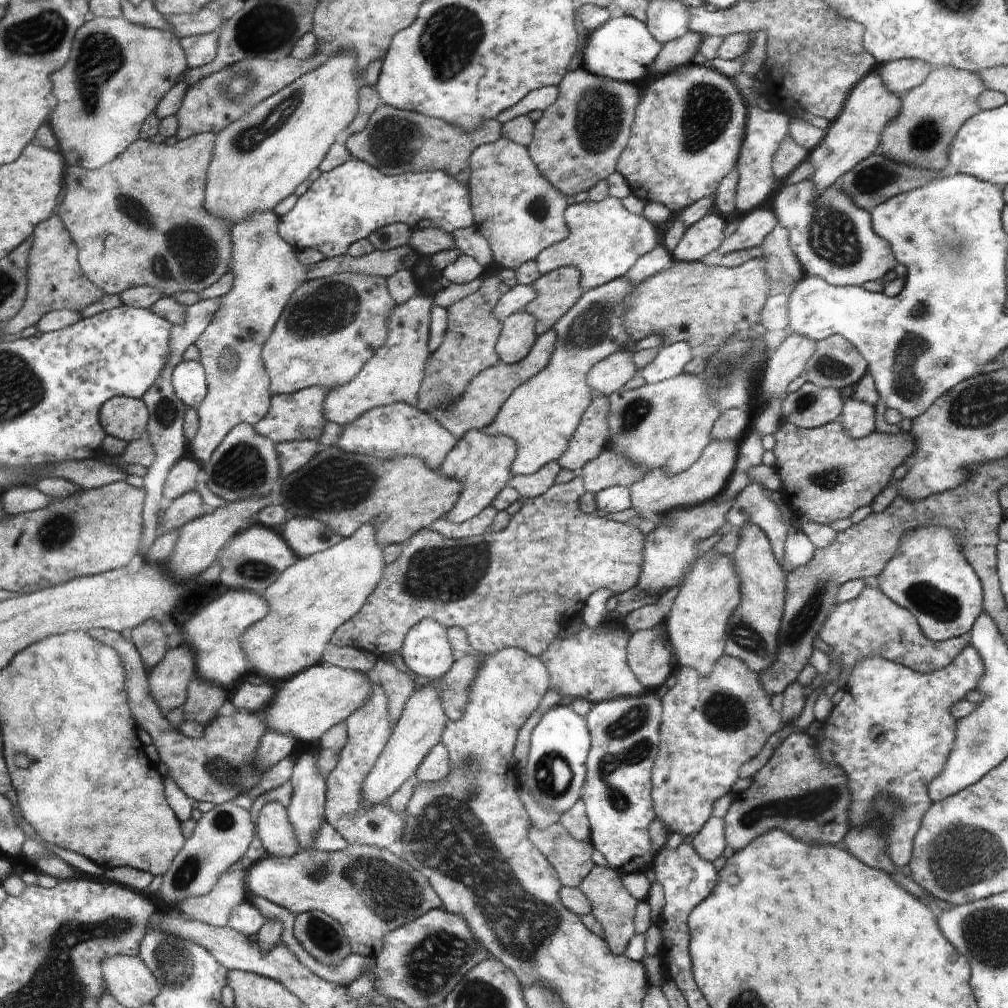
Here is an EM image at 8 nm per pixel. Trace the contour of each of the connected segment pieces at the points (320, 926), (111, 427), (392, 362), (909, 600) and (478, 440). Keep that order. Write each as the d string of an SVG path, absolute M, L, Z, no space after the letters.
M312 911L295 916L293 934L314 960L326 966L340 966L352 954L350 940L342 926L324 912Z
M118 396L102 408L102 428L110 436L128 443L148 436L150 420L151 412L143 399Z
M417 292L408 302L394 308L388 319L388 339L385 345L362 368L350 383L328 391L325 396L325 420L344 427L361 419L375 407L405 403L417 407L425 368L432 355L429 350L429 329L432 327L433 301Z
M926 524L906 532L897 555L872 582L890 600L912 613L922 632L934 643L969 634L985 611L980 575L965 556L958 532L948 526Z
M480 430L470 431L464 436L438 468L442 476L452 476L465 484L465 491L461 493L457 505L445 517L453 523L462 524L490 507L514 477L512 467L517 452L517 442L510 440L510 436L492 436Z

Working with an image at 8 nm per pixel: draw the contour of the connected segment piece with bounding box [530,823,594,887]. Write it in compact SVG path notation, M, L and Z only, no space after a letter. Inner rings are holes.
M559 823L545 830L534 827L530 839L552 863L563 886L578 887L594 866L591 842L578 842Z

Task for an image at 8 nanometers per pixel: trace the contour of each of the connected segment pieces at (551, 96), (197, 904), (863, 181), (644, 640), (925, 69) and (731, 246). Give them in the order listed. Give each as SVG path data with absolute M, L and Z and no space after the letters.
M546 86L540 88L540 90L534 90L529 94L526 94L518 104L500 112L496 116L496 120L500 121L504 126L506 122L518 118L518 116L528 115L528 113L534 110L546 111L559 96L559 86Z
M245 870L228 872L213 892L206 896L190 896L180 908L191 920L226 928L230 926L236 906L247 899L248 891L244 878Z
M877 152L862 160L853 170L846 172L846 175L841 177L836 186L846 196L850 196L854 206L858 206L858 208L871 213L876 206L883 204L886 200L898 194L914 190L914 188L920 188L920 186L928 184L930 180L936 180L936 178L942 178L942 176L944 174L941 171L932 172L930 170L928 172L924 168L914 168L914 166L908 166L908 164L898 164L898 162L892 162L892 160L884 158L884 156L880 156L880 153Z
M664 621L650 630L634 632L628 644L629 668L648 691L658 690L670 676L670 652L664 644Z
M898 60L880 66L877 71L885 88L902 97L908 91L920 86L933 70L933 66L920 60Z
M772 210L750 212L740 220L736 231L726 237L721 248L718 248L718 254L724 257L730 252L761 246L779 224Z

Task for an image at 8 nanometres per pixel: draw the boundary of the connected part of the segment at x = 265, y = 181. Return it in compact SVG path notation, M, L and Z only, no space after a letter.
M354 52L332 56L328 63L294 80L294 83L282 88L277 95L262 100L261 104L252 108L242 119L230 124L226 131L218 133L214 161L210 164L209 184L206 184L208 208L226 220L232 220L235 225L242 220L250 220L250 216L257 212L272 212L280 200L292 196L296 186L300 186L312 170L321 167L330 148L336 143L337 134L356 119L363 81L363 77L358 76Z

